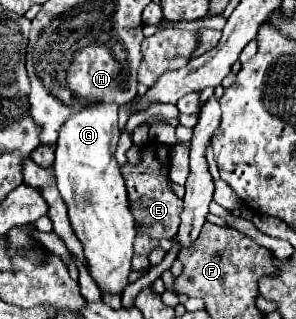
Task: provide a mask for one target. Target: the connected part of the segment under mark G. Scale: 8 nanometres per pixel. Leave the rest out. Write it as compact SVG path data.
M98 104L70 116L58 136L54 174L76 238L84 248L88 274L104 292L124 292L134 256L134 216L130 210L126 184L114 158L118 128L118 106Z

